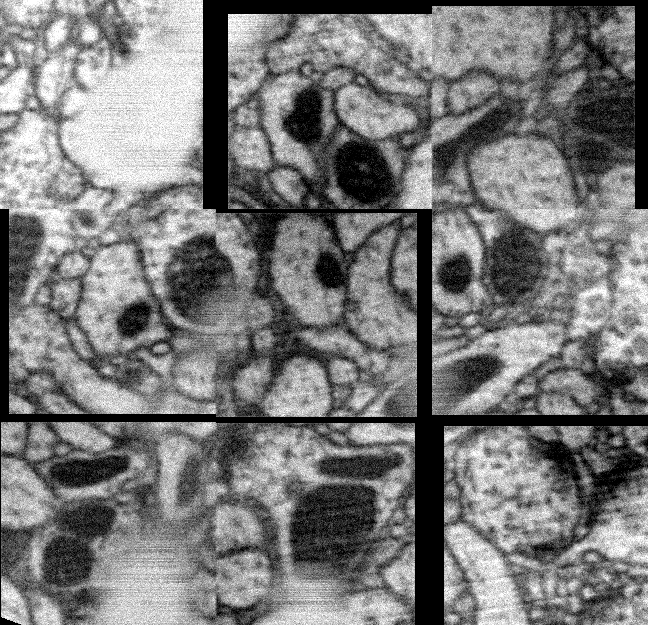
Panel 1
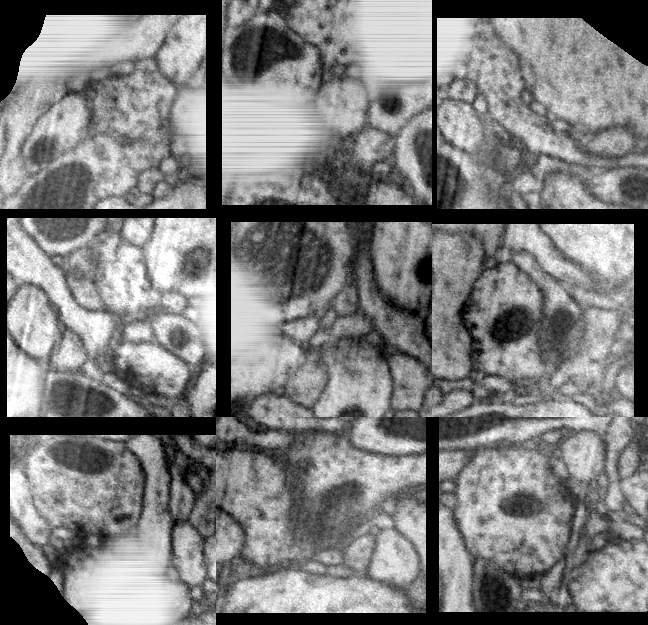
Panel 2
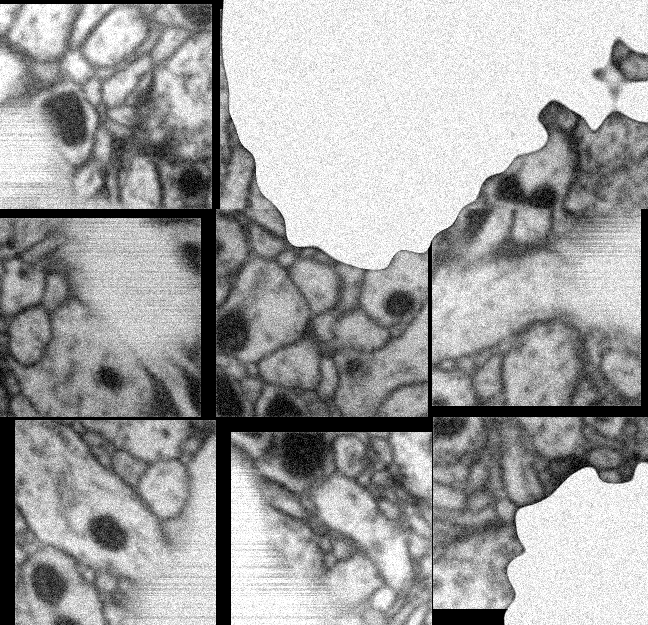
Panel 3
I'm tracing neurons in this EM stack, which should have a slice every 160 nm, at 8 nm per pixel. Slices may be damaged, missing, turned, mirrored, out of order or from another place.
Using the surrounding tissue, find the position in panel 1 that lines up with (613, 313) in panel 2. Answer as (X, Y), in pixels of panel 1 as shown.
(561, 221)

